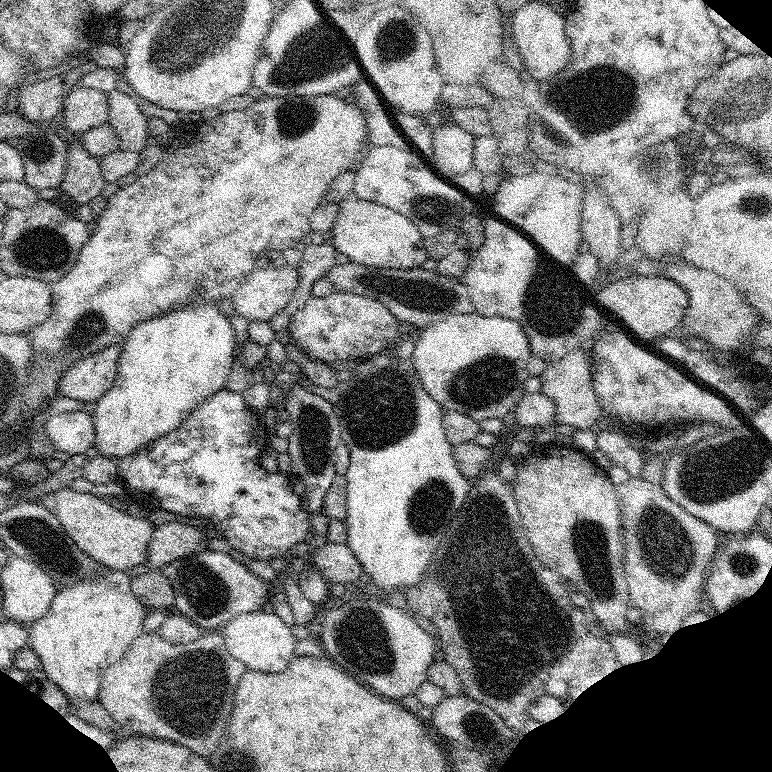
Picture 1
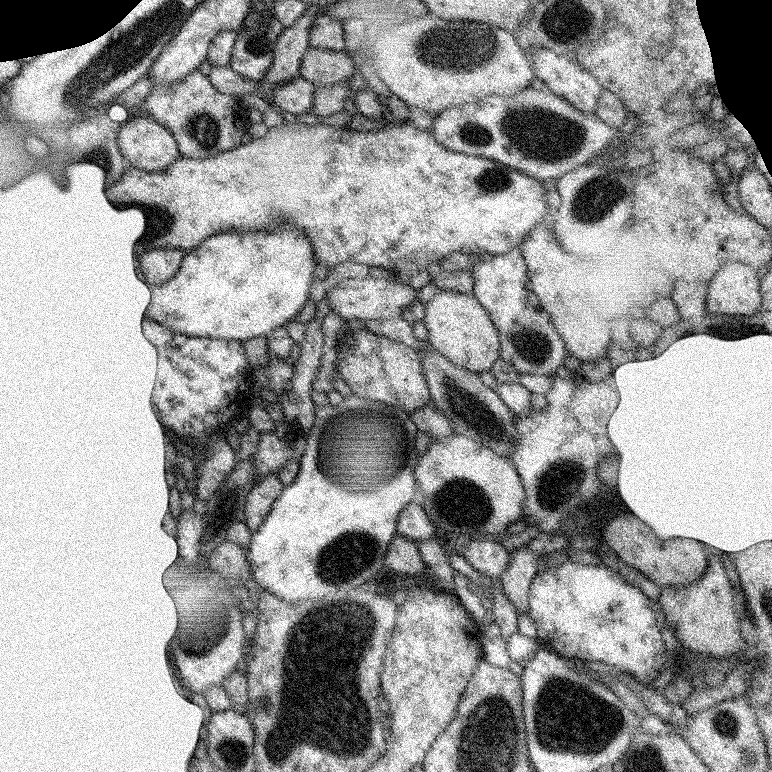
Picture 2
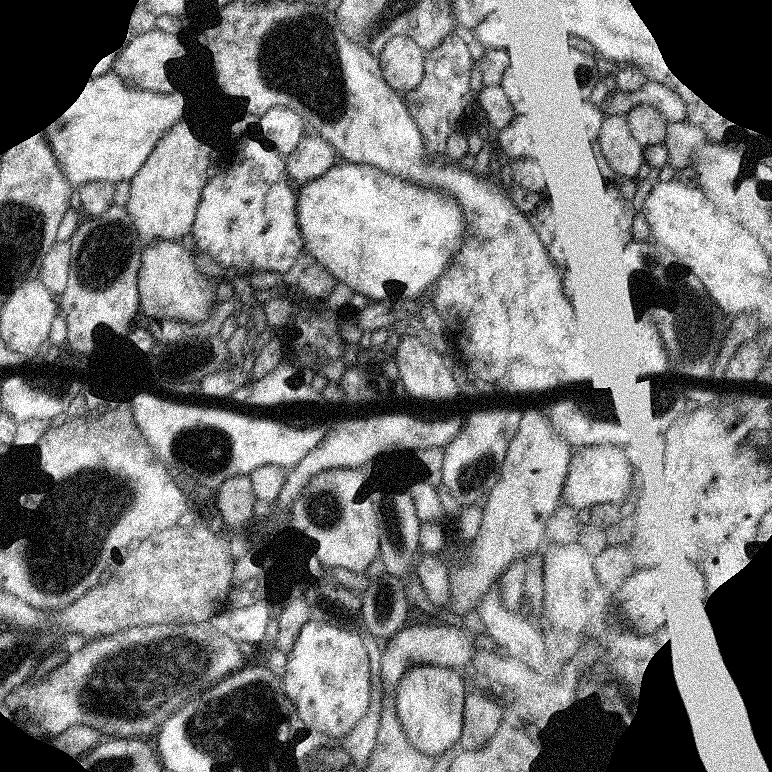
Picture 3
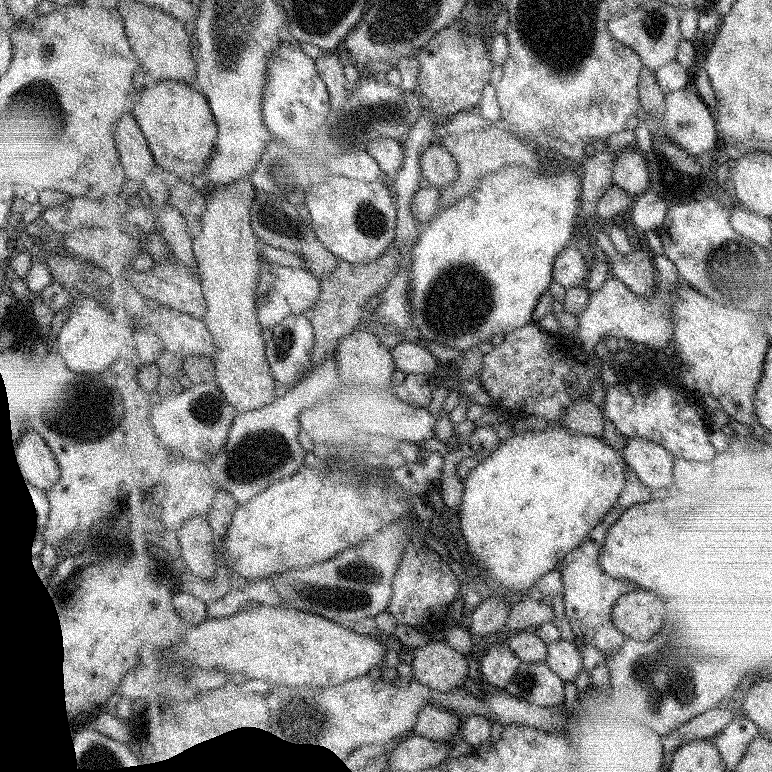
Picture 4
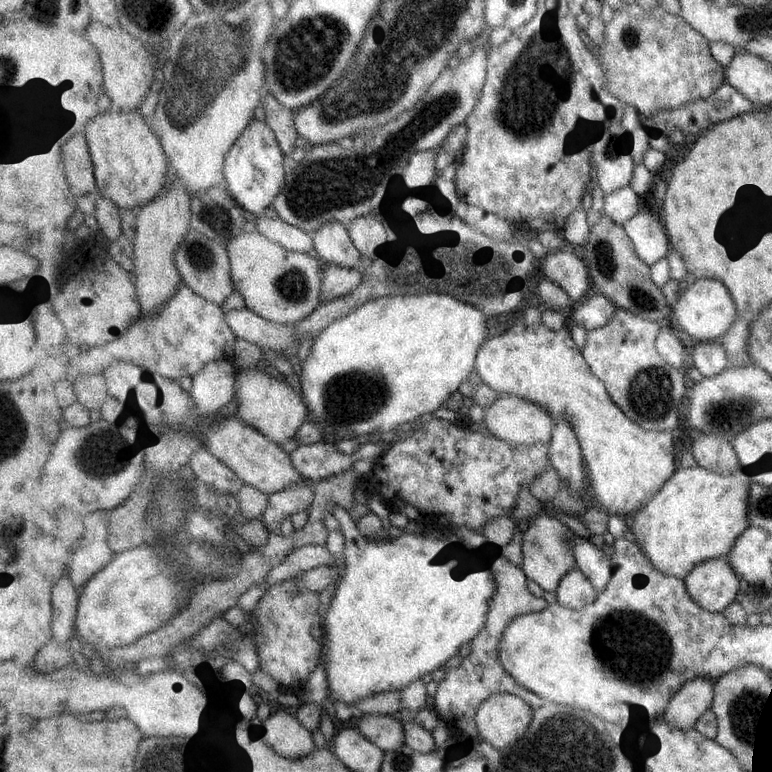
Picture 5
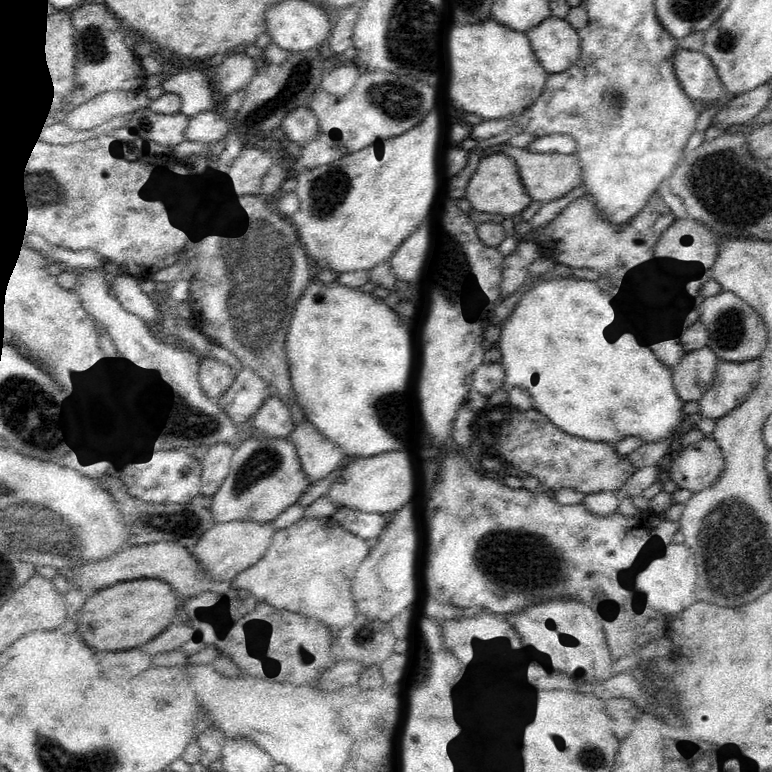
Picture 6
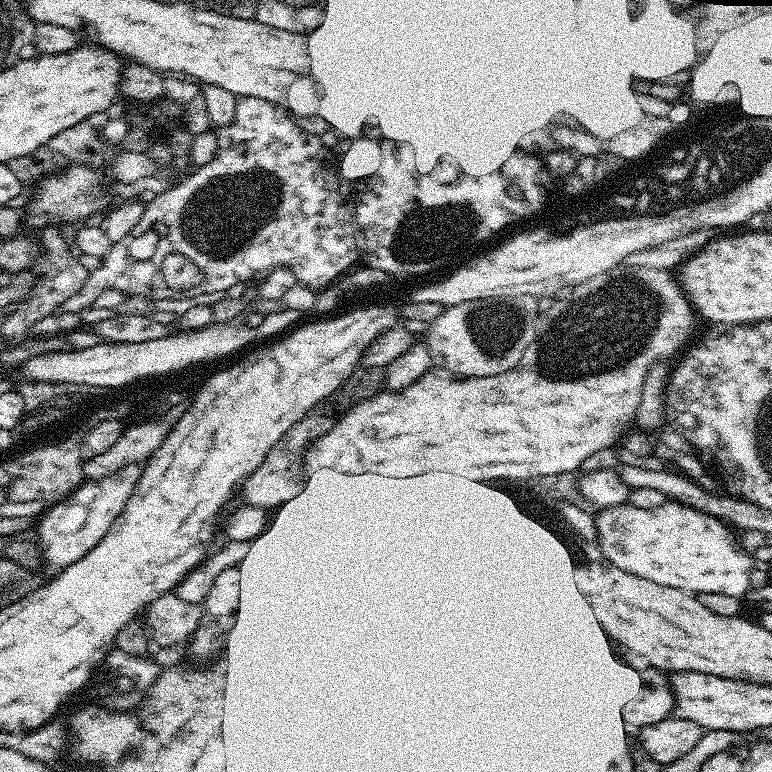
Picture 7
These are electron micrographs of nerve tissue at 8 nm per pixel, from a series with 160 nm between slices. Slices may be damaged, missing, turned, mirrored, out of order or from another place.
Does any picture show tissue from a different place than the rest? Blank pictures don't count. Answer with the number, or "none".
7

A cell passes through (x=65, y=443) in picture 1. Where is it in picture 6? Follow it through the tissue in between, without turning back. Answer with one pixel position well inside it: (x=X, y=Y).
(x=549, y=174)

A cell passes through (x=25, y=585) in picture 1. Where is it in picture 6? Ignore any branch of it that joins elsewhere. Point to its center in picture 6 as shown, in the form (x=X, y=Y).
(x=557, y=41)

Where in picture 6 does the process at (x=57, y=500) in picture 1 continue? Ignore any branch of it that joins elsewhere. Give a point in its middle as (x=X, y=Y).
(x=356, y=207)

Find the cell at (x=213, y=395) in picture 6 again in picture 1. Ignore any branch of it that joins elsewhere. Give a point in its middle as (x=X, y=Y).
(x=470, y=461)

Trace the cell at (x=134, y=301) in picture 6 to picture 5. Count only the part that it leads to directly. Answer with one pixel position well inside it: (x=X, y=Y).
(x=419, y=173)

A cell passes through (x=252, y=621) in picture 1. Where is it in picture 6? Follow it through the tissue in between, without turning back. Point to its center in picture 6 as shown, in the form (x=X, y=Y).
(x=296, y=23)

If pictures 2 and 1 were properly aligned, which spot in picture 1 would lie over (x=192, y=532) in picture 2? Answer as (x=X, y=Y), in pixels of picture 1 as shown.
(x=289, y=574)

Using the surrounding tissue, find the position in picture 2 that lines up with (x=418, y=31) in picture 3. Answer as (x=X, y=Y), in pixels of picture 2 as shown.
(x=138, y=107)

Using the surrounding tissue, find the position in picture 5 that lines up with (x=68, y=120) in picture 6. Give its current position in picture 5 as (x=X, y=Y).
(x=616, y=84)

